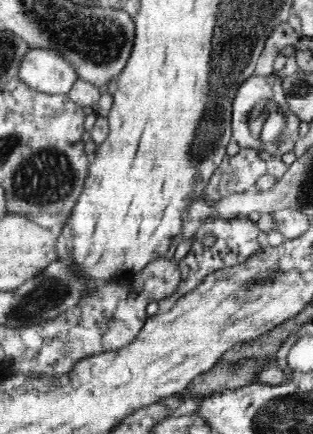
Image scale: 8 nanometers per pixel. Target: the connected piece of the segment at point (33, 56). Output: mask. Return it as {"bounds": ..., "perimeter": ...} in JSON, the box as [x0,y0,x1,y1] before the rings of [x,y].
{"bounds":[18,48,78,95],"perimeter":[[[29,48],[21,60],[18,78],[35,91],[67,95],[78,75],[56,51]]]}

